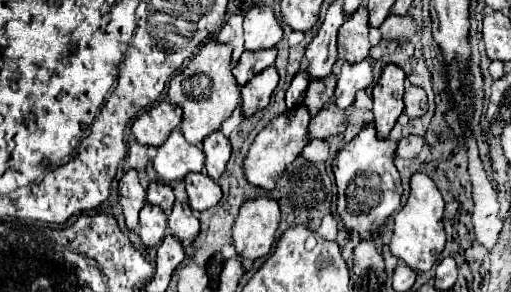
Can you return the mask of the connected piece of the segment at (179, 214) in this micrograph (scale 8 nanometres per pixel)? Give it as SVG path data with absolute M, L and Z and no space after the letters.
M176 202L168 214L168 226L174 236L178 236L184 244L194 242L200 234L200 222L188 202Z

